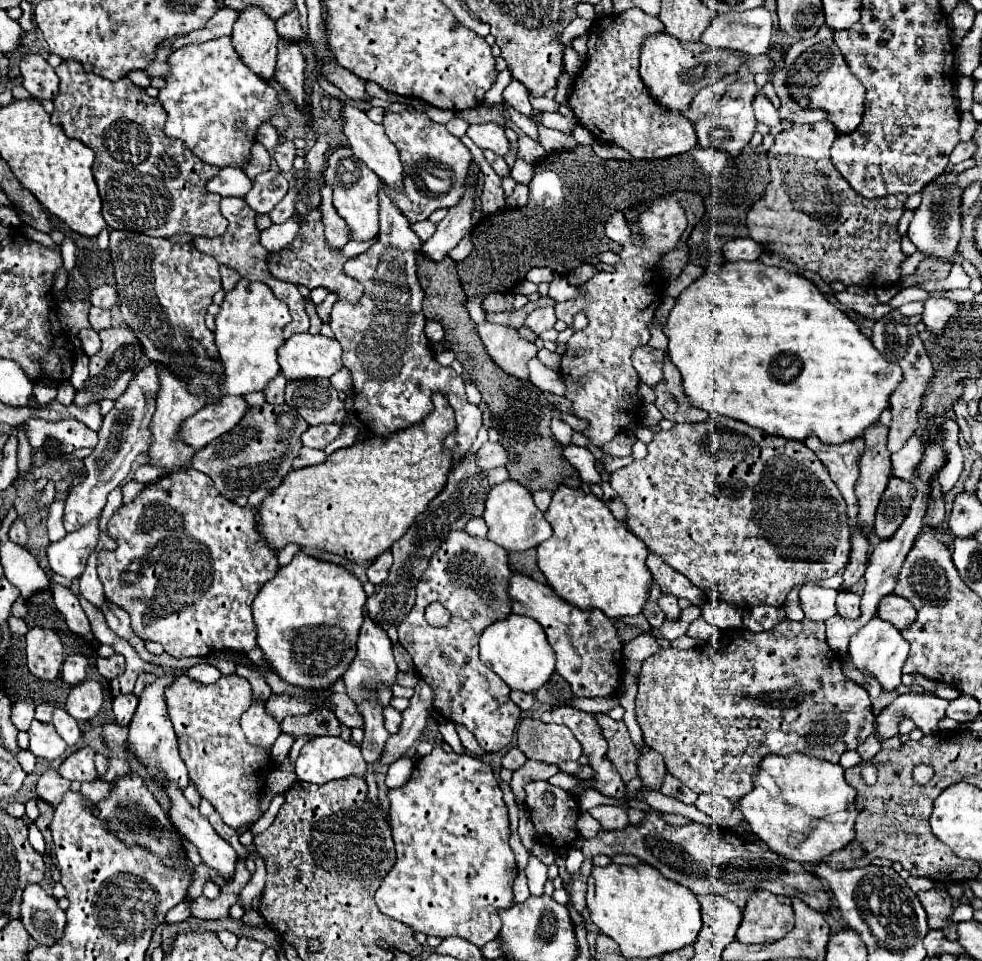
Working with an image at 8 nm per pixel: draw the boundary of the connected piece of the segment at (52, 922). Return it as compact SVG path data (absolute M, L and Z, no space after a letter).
M40 884L26 886L22 894L22 906L20 906L22 922L28 930L28 934L38 944L54 944L56 938L62 936L66 914L58 908L56 898L48 896Z

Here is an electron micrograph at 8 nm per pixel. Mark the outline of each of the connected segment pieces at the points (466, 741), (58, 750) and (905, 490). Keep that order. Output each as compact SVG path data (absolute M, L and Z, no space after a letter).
M456 724L456 732L458 732L460 740L462 740L462 746L464 746L468 752L474 752L474 754L478 754L478 756L482 756L482 754L484 754L484 750L478 746L478 742L476 742L474 734L472 734L466 726Z
M32 720L28 734L30 734L30 748L28 750L34 756L54 760L54 758L60 758L62 752L66 750L66 742L56 734L52 724L42 724L38 720Z
M892 478L882 494L882 502L876 512L874 532L878 538L890 538L894 530L904 522L906 510L910 510L910 502L914 500L914 484L902 482L902 478Z

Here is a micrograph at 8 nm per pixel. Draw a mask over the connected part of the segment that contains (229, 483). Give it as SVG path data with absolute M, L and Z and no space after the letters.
M254 406L230 432L222 434L220 438L212 440L206 448L198 450L190 466L208 474L214 480L216 490L228 500L248 496L258 488L266 488L270 492L292 470L292 460L302 448L300 436L302 432L306 432L306 428L308 422L300 414L294 414L292 406Z

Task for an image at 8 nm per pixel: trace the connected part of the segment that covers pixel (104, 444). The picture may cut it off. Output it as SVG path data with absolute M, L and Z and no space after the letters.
M148 364L130 380L126 392L118 400L114 400L114 408L104 416L104 422L98 432L98 444L88 458L84 458L84 478L82 484L76 484L68 498L64 510L64 528L68 532L80 530L86 522L100 516L106 496L110 490L122 484L122 480L130 472L130 464L134 458L148 450L150 444L150 430L148 424L154 414L154 394L158 392L158 372L154 364Z

